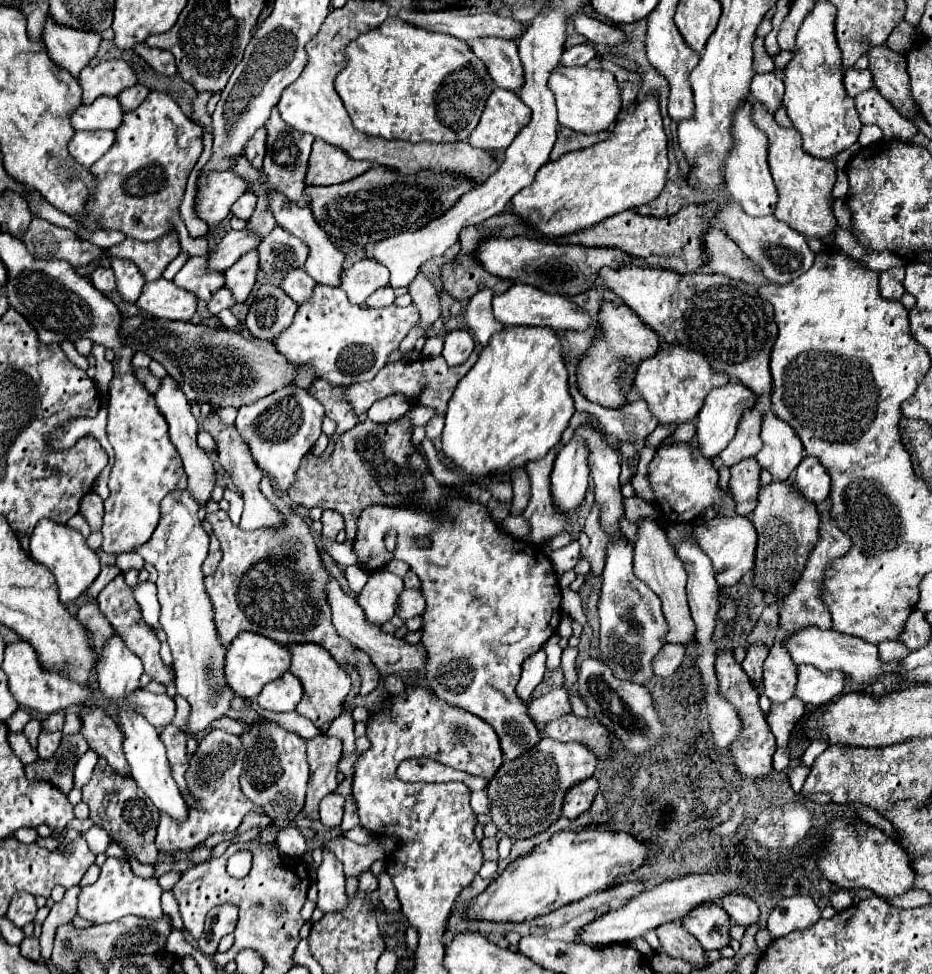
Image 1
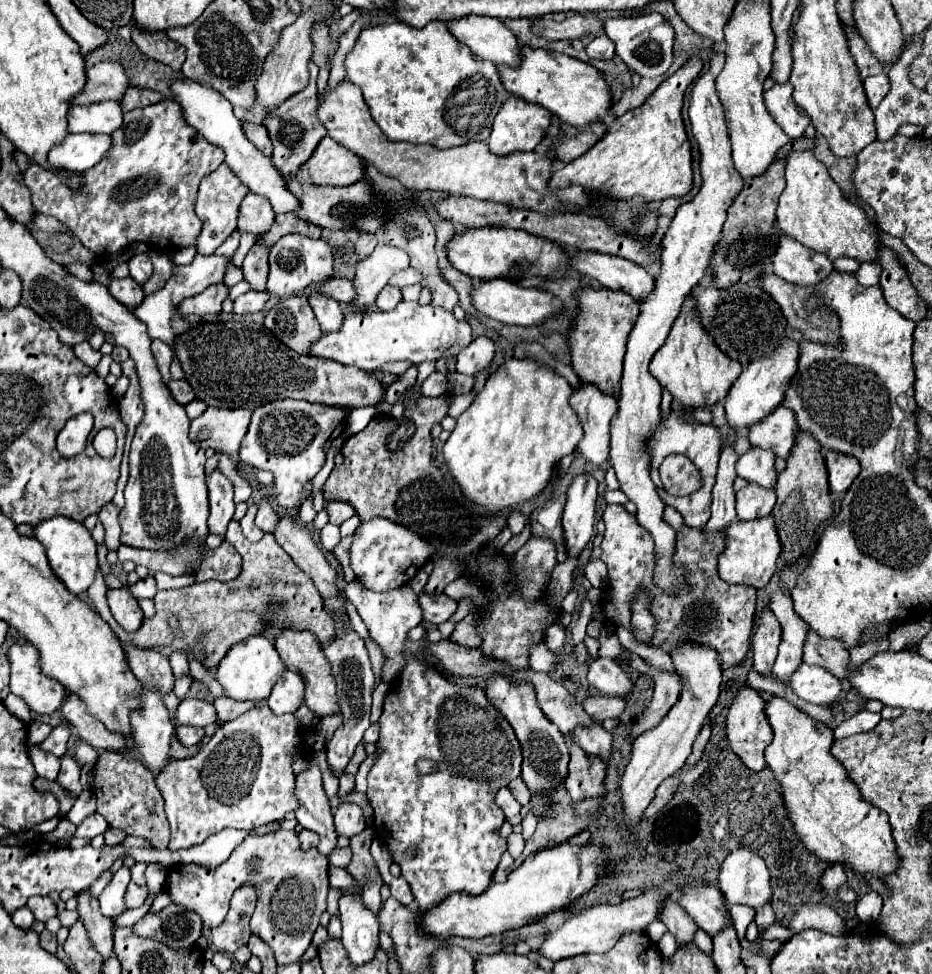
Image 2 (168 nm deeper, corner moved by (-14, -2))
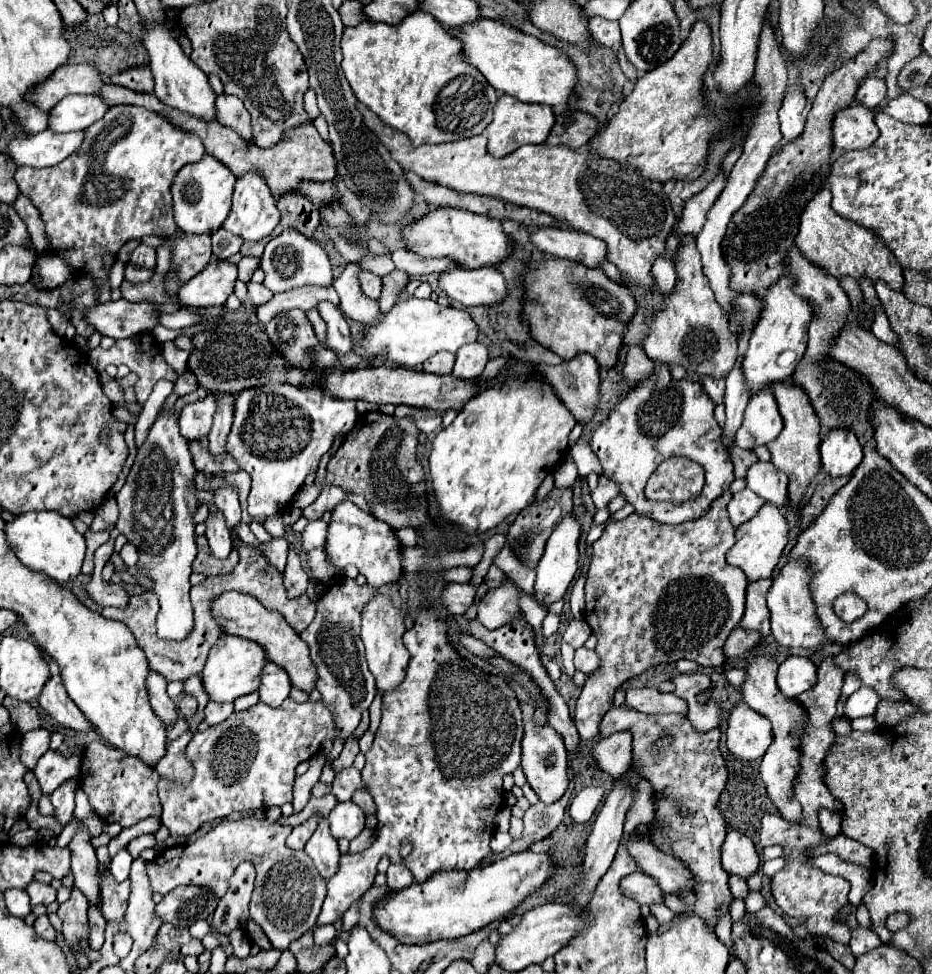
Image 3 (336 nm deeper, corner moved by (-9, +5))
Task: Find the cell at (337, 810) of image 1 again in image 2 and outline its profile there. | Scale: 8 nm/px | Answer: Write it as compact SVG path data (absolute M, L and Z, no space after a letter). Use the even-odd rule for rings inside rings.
M342 802L334 812L334 826L340 836L356 836L366 828L364 812L356 804Z

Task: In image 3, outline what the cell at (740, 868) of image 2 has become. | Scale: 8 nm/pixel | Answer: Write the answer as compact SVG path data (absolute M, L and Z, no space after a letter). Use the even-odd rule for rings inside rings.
M731 829L725 837L721 847L721 861L727 873L735 873L741 877L753 875L761 863L753 841L737 829Z

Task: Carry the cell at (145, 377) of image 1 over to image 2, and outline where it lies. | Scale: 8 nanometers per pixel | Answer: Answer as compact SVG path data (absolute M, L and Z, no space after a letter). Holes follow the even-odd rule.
M170 380L168 388L170 388L174 400L178 404L182 404L182 406L194 400L194 392L192 392L192 388L190 388L190 384L186 380Z

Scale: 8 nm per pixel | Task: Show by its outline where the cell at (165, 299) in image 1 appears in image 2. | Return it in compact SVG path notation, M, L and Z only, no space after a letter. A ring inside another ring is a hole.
M214 284L212 288L206 288L202 294L186 298L178 306L178 314L196 314L196 316L220 314L226 296L228 296L228 288L224 284Z

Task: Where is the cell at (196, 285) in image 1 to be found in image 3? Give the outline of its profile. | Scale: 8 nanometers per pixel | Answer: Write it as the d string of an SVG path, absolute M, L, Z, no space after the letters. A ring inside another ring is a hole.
M217 229L211 235L212 251L219 259L228 259L239 253L243 239L239 235L233 235L225 229Z

